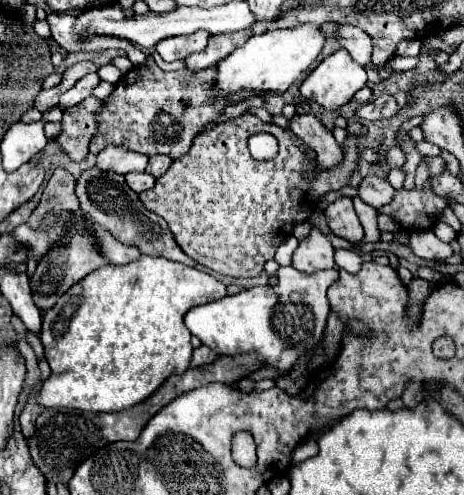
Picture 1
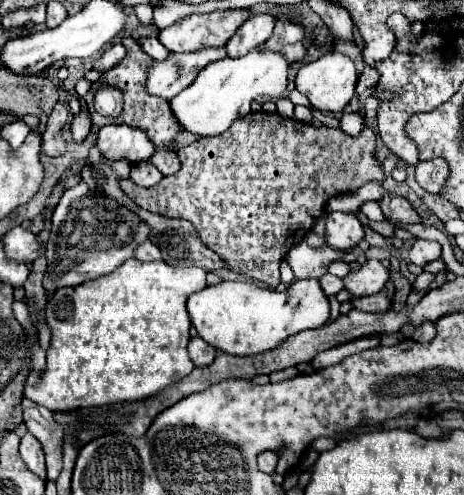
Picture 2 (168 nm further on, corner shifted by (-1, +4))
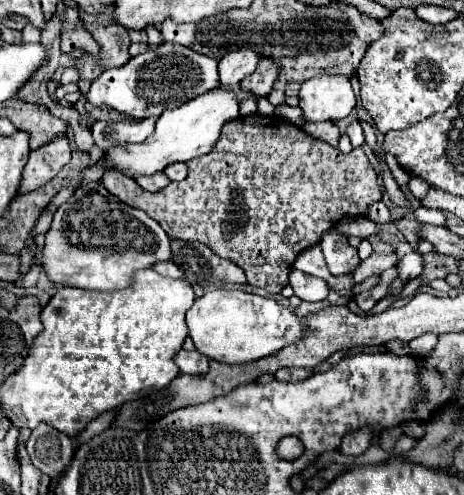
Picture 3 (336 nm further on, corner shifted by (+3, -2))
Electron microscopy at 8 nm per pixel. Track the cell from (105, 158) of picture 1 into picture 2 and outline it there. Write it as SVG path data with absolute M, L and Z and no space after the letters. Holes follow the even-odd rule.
M105 125L99 131L97 149L109 161L125 159L131 163L147 161L155 153L149 137L141 133L141 129L133 129L129 125Z

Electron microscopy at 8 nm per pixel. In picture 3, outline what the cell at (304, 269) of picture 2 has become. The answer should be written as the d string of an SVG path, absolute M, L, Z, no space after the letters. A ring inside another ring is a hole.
M297 269L291 271L289 283L301 301L323 301L329 295L329 285L323 279L301 273Z

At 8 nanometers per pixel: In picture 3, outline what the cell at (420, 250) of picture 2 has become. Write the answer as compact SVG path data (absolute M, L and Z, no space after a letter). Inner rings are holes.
M411 251L409 255L405 255L403 259L397 261L397 271L399 271L397 279L401 279L403 283L409 283L417 275L421 275L421 271L423 271L423 257L419 253Z

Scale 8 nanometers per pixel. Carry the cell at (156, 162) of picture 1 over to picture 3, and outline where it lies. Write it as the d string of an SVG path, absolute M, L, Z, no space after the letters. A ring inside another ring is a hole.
M175 163L175 165L167 167L165 173L169 175L171 181L181 181L181 179L187 177L187 165L185 165L185 163Z

